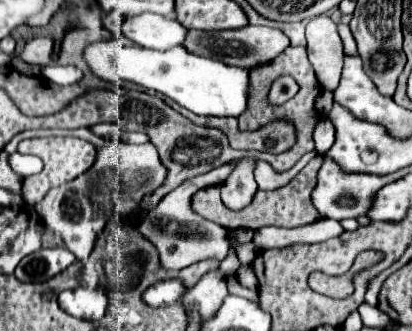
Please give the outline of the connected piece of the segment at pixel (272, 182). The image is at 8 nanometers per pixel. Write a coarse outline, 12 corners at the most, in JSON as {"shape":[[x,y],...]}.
{"shape":[[316,153],[304,155],[290,171],[278,173],[268,163],[256,161],[254,177],[262,191],[278,189]]}

